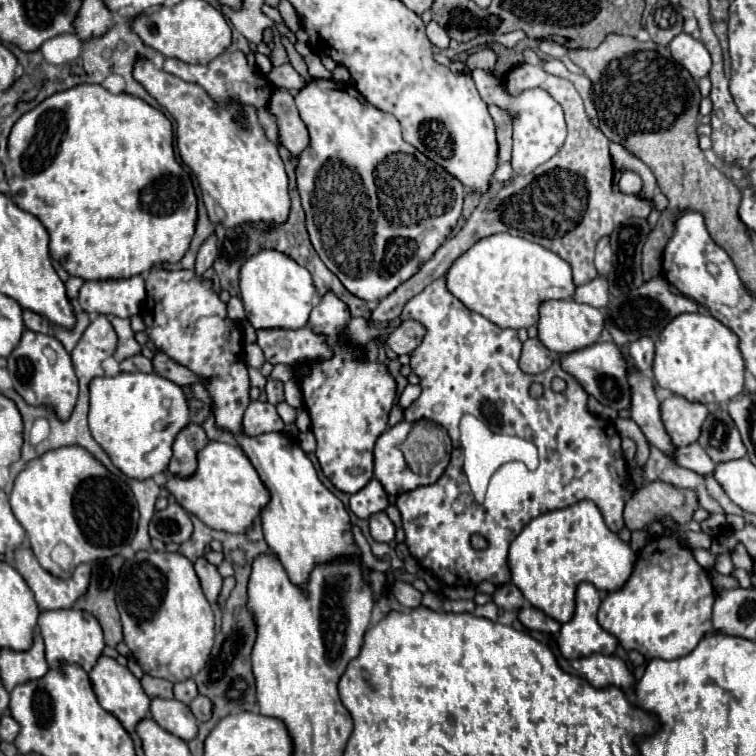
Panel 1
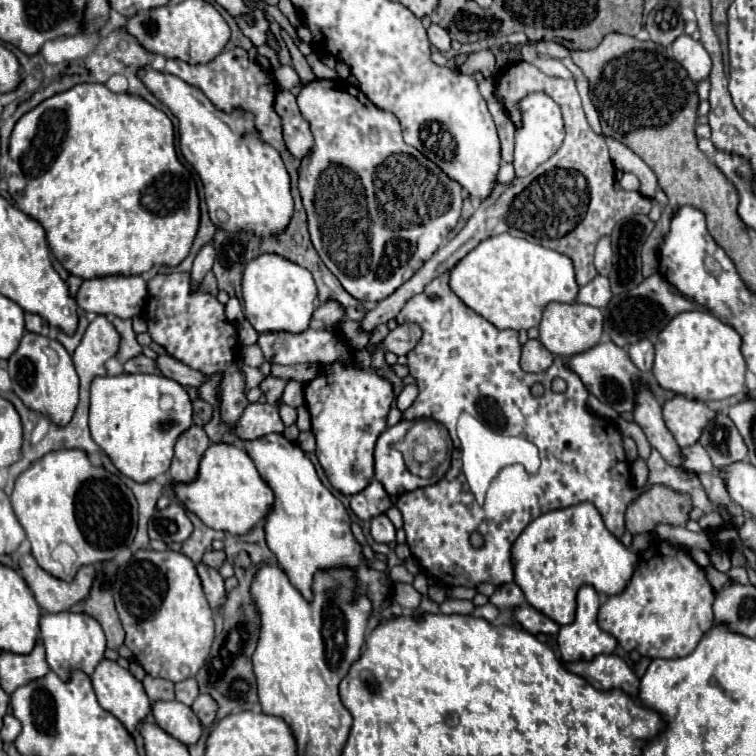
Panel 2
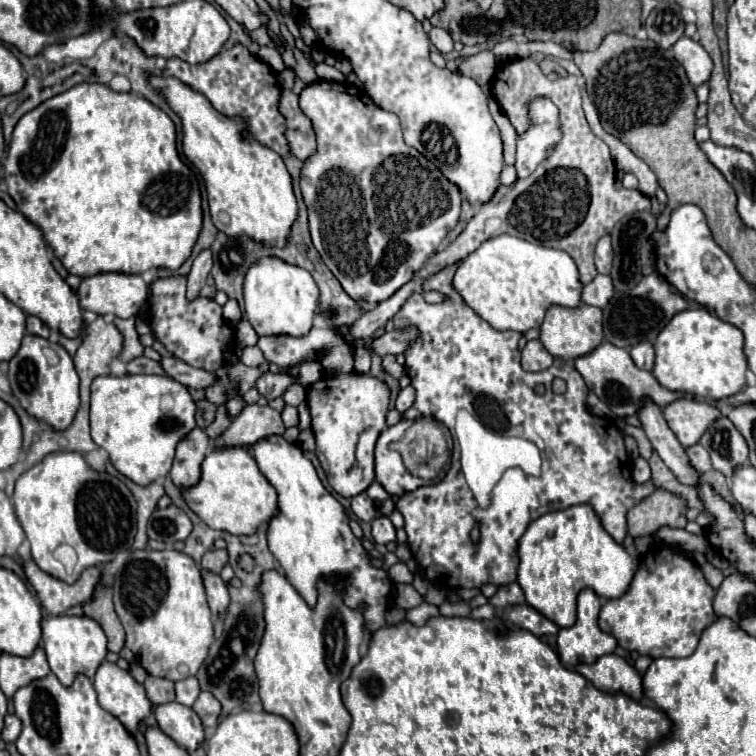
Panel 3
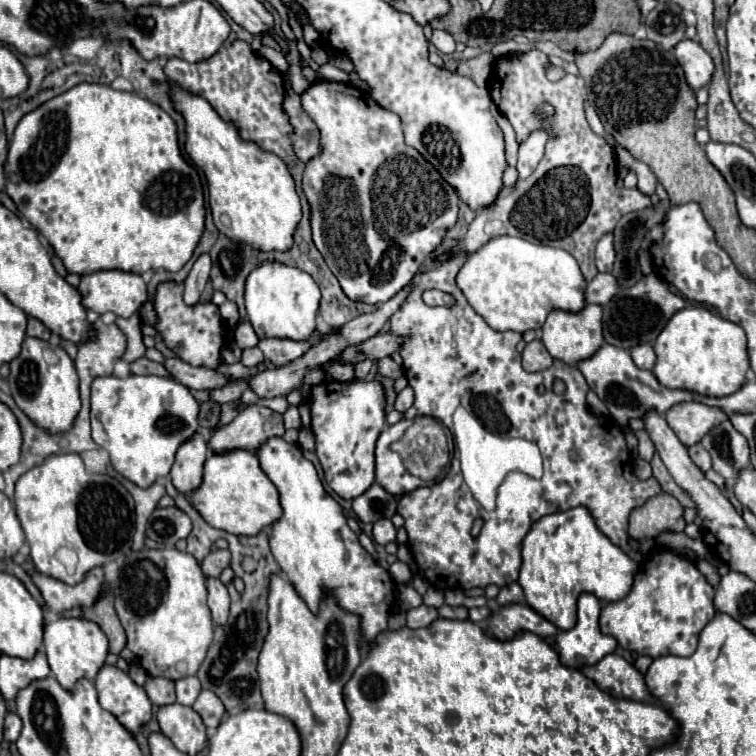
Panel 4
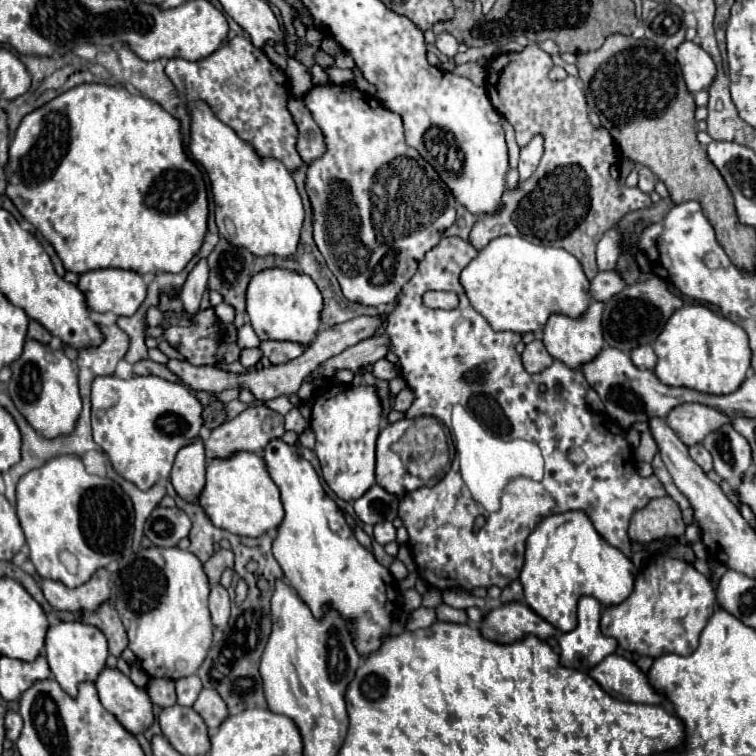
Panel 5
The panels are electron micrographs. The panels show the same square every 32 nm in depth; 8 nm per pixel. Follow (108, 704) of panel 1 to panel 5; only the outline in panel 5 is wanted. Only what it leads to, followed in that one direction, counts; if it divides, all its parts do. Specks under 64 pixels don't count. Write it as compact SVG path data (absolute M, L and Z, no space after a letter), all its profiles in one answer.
M104 668L96 678L100 704L118 718L130 732L140 734L154 722L152 702L144 688L138 688L118 668Z

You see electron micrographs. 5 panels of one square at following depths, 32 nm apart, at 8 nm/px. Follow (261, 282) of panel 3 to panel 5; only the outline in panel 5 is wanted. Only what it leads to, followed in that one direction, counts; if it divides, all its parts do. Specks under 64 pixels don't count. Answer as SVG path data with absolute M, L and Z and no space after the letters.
M266 268L252 276L246 290L246 312L260 340L290 340L310 344L318 334L322 294L308 274L286 268Z

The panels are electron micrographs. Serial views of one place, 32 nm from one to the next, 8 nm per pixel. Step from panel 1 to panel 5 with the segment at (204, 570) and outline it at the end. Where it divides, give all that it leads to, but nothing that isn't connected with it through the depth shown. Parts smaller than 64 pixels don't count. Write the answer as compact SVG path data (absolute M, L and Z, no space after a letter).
M210 584L210 612L214 626L224 630L230 618L230 598L222 584Z

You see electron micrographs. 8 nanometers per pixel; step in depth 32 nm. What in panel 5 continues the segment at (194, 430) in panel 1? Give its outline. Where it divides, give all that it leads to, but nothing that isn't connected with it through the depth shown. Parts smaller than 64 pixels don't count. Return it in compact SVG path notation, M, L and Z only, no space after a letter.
M200 438L192 444L186 444L176 454L170 480L176 492L188 502L194 502L194 498L204 488L204 468L206 468L206 450Z

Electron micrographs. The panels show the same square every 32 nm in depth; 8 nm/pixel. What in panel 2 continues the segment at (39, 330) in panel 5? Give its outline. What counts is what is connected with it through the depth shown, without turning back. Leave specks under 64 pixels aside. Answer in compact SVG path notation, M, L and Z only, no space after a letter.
M26 314L26 330L28 332L36 332L36 334L48 334L48 324L46 324L46 320L44 318L40 318L40 316L36 316L36 314Z

